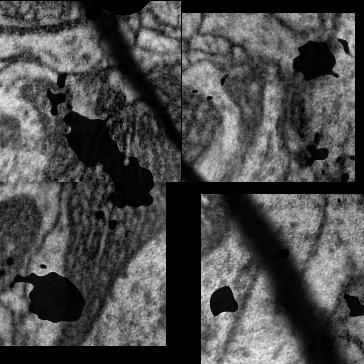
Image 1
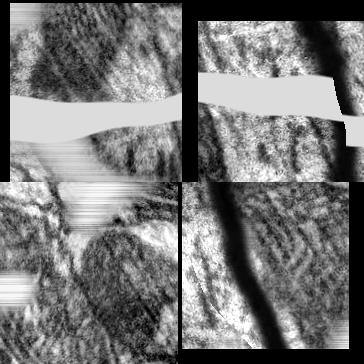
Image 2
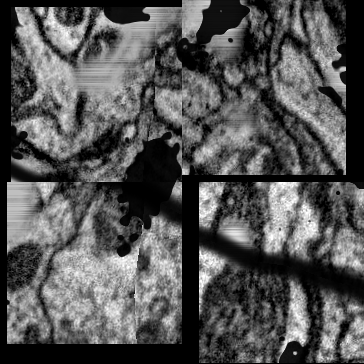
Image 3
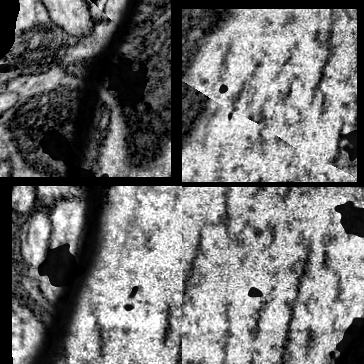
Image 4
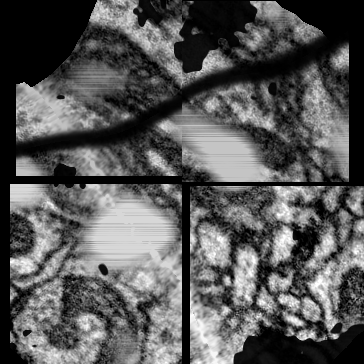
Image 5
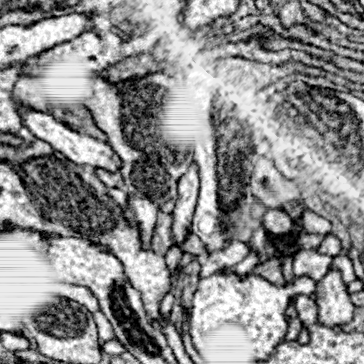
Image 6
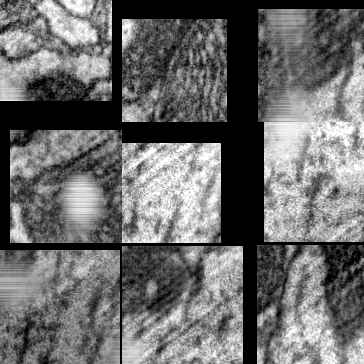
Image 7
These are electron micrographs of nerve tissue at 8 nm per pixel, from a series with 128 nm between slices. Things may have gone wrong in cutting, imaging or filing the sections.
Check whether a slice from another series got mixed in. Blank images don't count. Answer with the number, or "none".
6

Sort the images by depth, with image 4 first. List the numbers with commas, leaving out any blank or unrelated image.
4, 2, 7, 1, 5, 3

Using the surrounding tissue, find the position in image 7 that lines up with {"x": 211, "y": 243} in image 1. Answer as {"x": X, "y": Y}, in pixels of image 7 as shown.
{"x": 34, "y": 263}

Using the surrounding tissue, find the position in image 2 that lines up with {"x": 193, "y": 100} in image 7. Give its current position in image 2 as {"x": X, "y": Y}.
{"x": 94, "y": 15}

